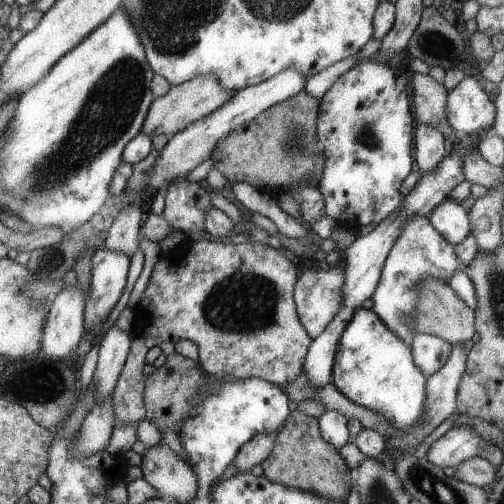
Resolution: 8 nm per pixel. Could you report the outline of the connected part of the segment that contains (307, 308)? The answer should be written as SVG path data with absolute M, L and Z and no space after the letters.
M341 264L330 270L312 268L298 280L294 290L297 314L311 339L325 333L330 320L340 312L344 282Z

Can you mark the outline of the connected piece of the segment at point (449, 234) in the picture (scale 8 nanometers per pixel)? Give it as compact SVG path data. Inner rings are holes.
M450 198L435 208L428 218L452 246L460 244L472 228L469 210L466 210L460 202Z

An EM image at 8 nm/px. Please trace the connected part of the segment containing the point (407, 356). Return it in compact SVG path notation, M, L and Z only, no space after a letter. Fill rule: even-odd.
M358 309L342 334L331 380L346 398L386 418L392 428L391 434L412 432L426 410L428 374L414 362L410 342L394 334L371 309Z

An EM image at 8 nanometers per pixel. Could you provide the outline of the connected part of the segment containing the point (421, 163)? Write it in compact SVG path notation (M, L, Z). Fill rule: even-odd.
M419 124L417 132L417 162L421 174L428 174L447 156L445 136L434 126Z

